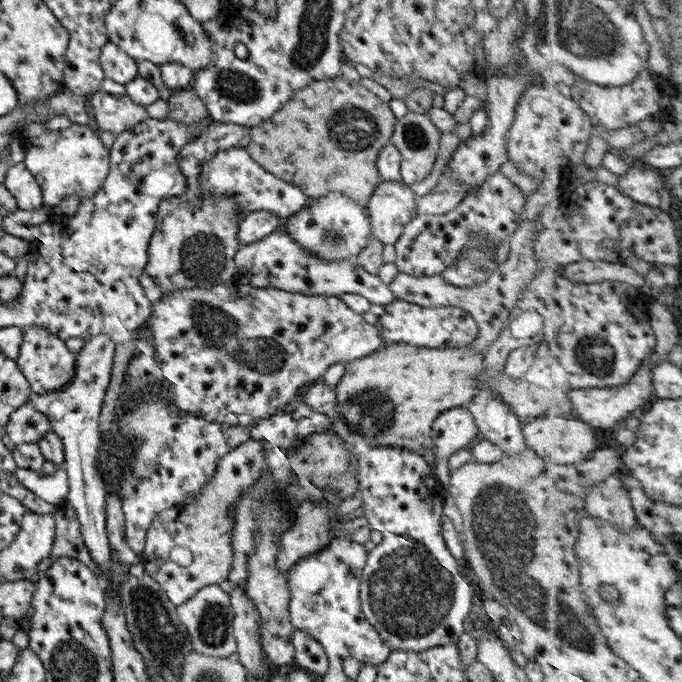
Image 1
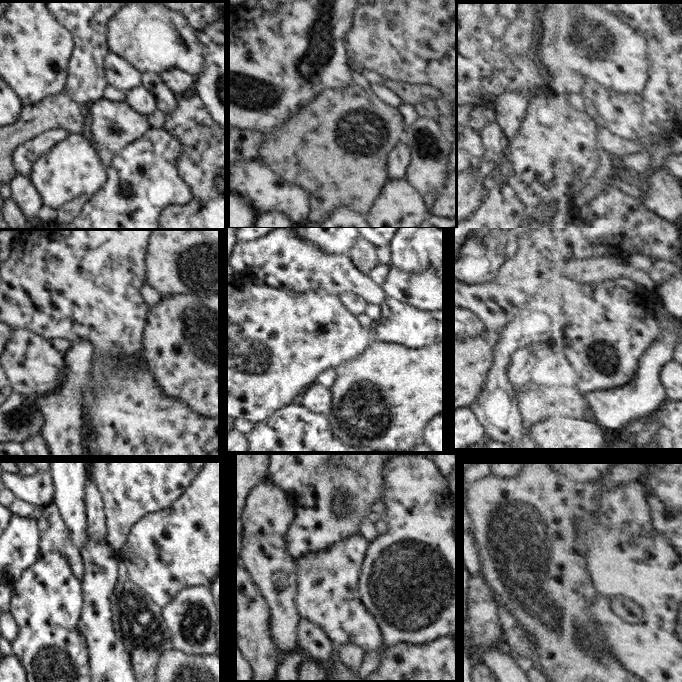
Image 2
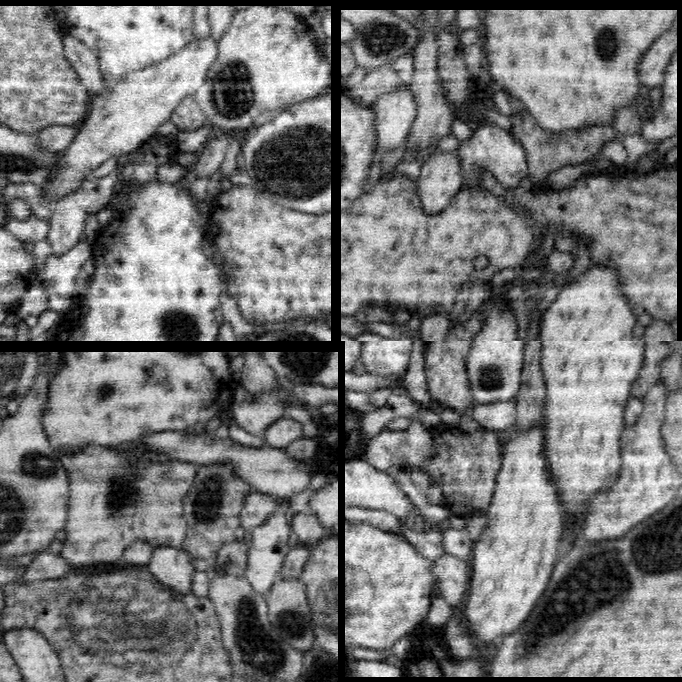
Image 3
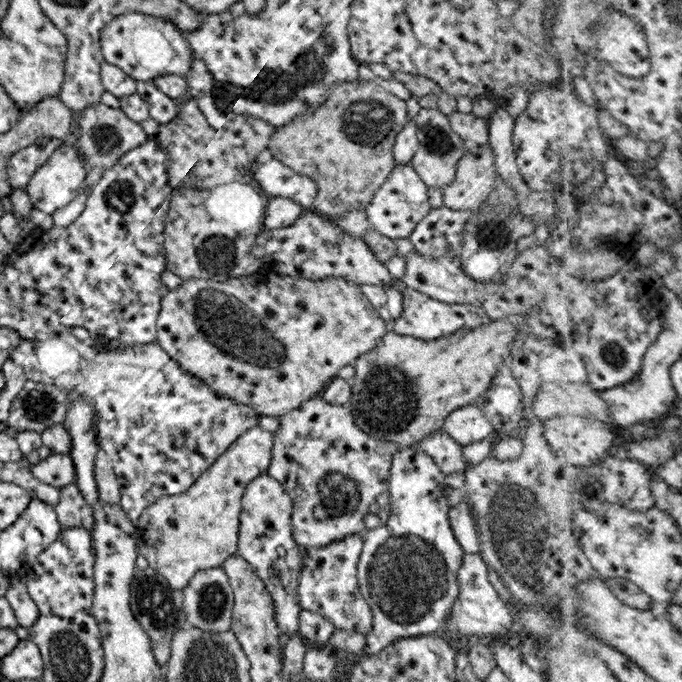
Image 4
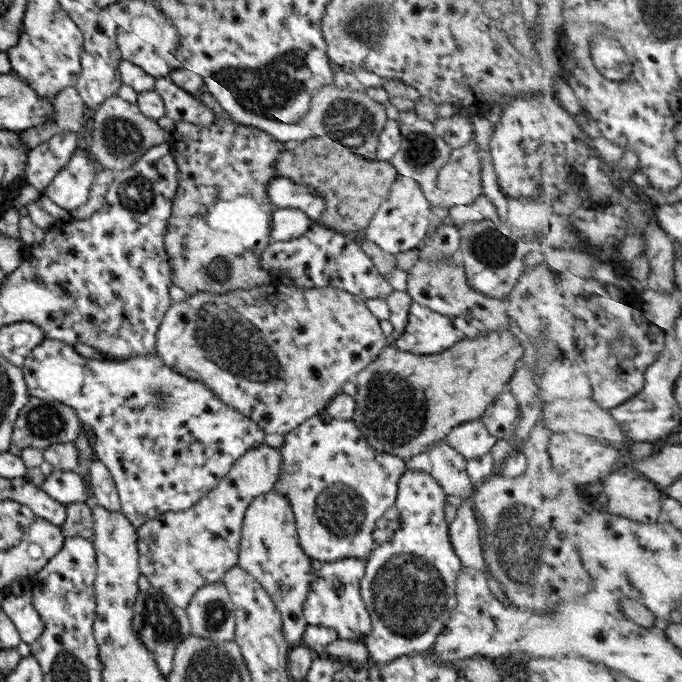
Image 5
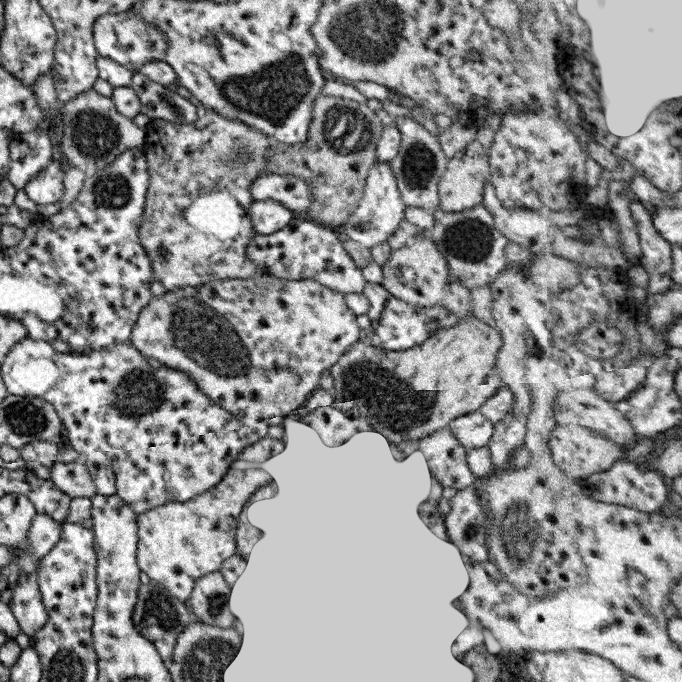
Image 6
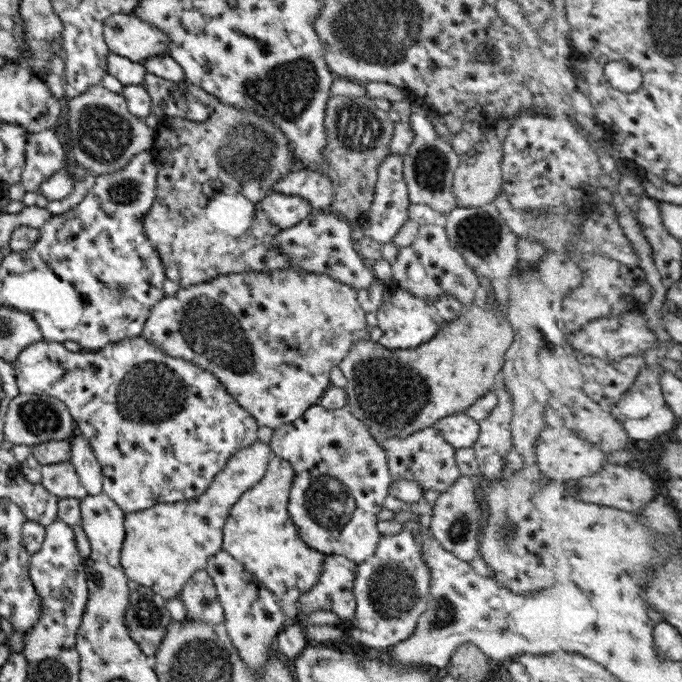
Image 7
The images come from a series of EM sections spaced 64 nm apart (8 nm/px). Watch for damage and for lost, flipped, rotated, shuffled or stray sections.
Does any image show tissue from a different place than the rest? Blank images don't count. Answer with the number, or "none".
3

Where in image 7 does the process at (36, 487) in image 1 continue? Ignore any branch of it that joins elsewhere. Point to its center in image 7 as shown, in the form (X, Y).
(60, 480)

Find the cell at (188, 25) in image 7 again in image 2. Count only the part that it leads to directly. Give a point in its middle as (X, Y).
(264, 66)

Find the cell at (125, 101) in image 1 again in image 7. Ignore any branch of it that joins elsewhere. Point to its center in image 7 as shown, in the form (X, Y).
(103, 136)

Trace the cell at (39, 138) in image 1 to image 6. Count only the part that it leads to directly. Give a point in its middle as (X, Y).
(46, 187)

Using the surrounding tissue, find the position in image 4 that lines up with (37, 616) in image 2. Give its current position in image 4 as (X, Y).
(54, 598)

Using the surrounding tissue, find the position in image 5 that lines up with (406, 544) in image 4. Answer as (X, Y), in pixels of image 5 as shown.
(409, 560)

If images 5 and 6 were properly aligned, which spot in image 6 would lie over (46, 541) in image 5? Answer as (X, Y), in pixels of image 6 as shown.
(47, 533)

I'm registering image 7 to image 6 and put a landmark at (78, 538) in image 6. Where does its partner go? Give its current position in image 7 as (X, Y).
(66, 540)

